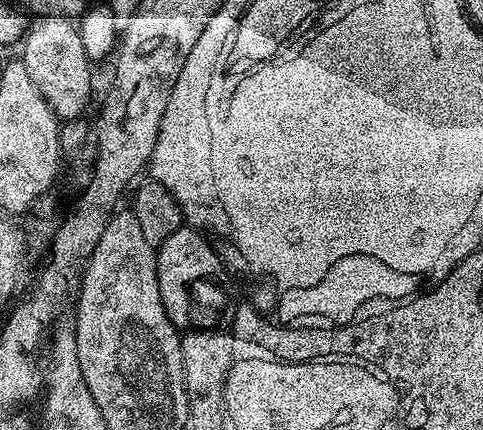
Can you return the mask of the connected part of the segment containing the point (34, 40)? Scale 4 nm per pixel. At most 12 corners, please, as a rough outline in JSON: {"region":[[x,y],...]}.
{"region":[[36,17],[21,60],[60,120],[83,118],[93,66],[70,18]]}

